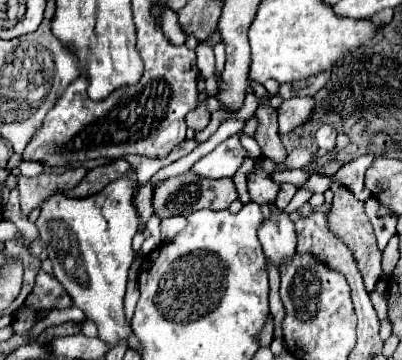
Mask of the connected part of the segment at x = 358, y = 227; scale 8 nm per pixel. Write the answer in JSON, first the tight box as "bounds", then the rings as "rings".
{"bounds":[329,183,383,293],"rings":[[[333,183],[331,191],[333,191],[335,197],[333,197],[333,209],[329,213],[329,227],[331,227],[333,233],[341,235],[343,241],[347,243],[347,247],[353,251],[353,255],[357,259],[357,265],[359,265],[359,269],[363,273],[363,279],[365,279],[365,289],[371,293],[375,289],[375,285],[381,281],[381,275],[383,275],[383,269],[381,269],[381,251],[377,249],[377,239],[375,239],[371,221],[365,215],[363,203],[359,199],[355,199],[349,189]]]}

